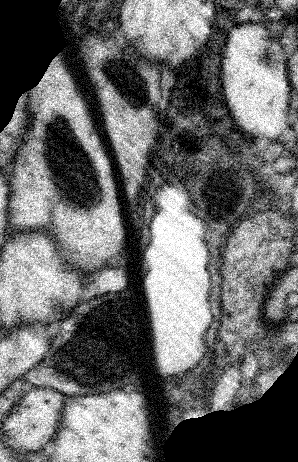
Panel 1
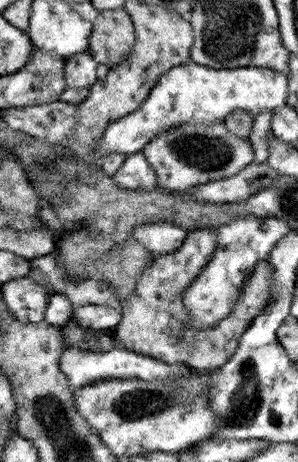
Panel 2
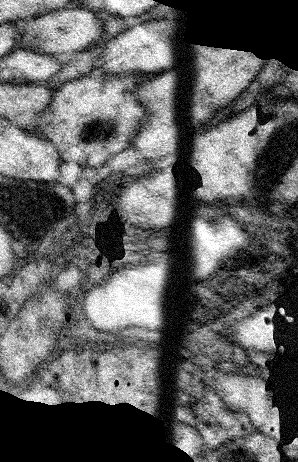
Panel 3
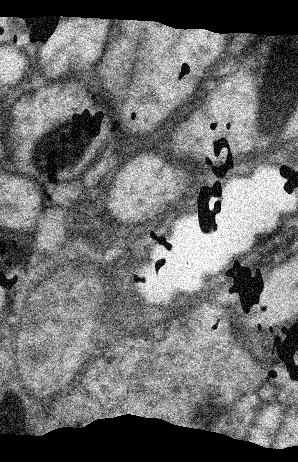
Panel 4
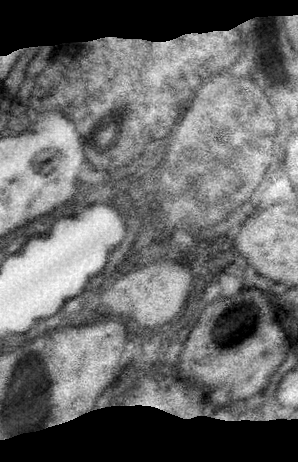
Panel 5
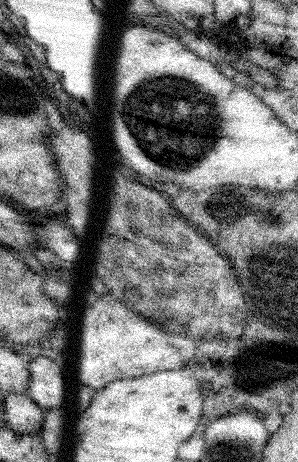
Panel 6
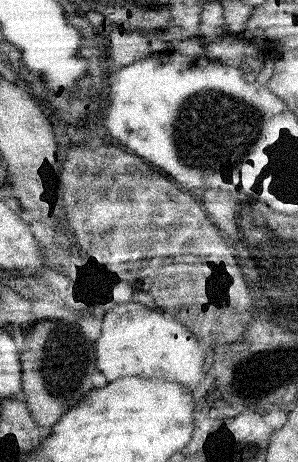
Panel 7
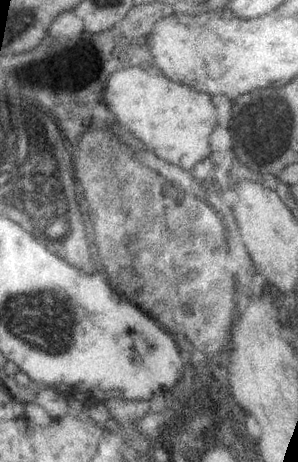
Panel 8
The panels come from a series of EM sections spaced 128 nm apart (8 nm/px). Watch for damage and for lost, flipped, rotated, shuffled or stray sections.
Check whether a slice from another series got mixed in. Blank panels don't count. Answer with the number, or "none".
2

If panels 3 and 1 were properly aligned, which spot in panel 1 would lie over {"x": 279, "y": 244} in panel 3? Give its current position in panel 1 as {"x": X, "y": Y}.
{"x": 189, "y": 103}

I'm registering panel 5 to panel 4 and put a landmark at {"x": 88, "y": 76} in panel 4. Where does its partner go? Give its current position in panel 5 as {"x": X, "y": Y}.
{"x": 224, "y": 380}

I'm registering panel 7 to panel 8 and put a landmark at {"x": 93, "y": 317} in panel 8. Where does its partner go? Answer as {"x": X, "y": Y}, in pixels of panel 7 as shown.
{"x": 184, "y": 139}

